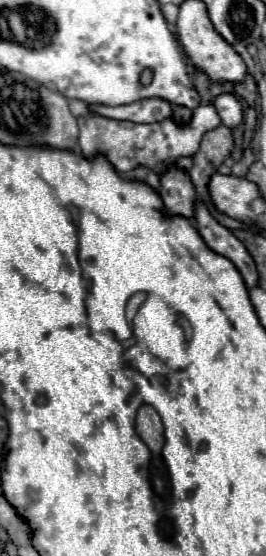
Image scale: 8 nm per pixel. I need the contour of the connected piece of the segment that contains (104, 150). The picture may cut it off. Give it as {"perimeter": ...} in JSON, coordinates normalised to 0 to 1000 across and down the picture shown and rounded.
{"perimeter":[[[752,189],[722,200],[722,221],[669,225],[647,214],[617,214],[594,221],[489,221],[489,218],[429,218],[383,207],[308,207],[293,210],[301,228],[301,275],[323,286],[398,282],[444,311],[481,311],[526,297],[571,304],[594,315],[617,315],[639,297],[654,297],[677,282],[714,282],[744,272],[744,257],[759,243],[827,225],[820,203],[797,189]]]}

